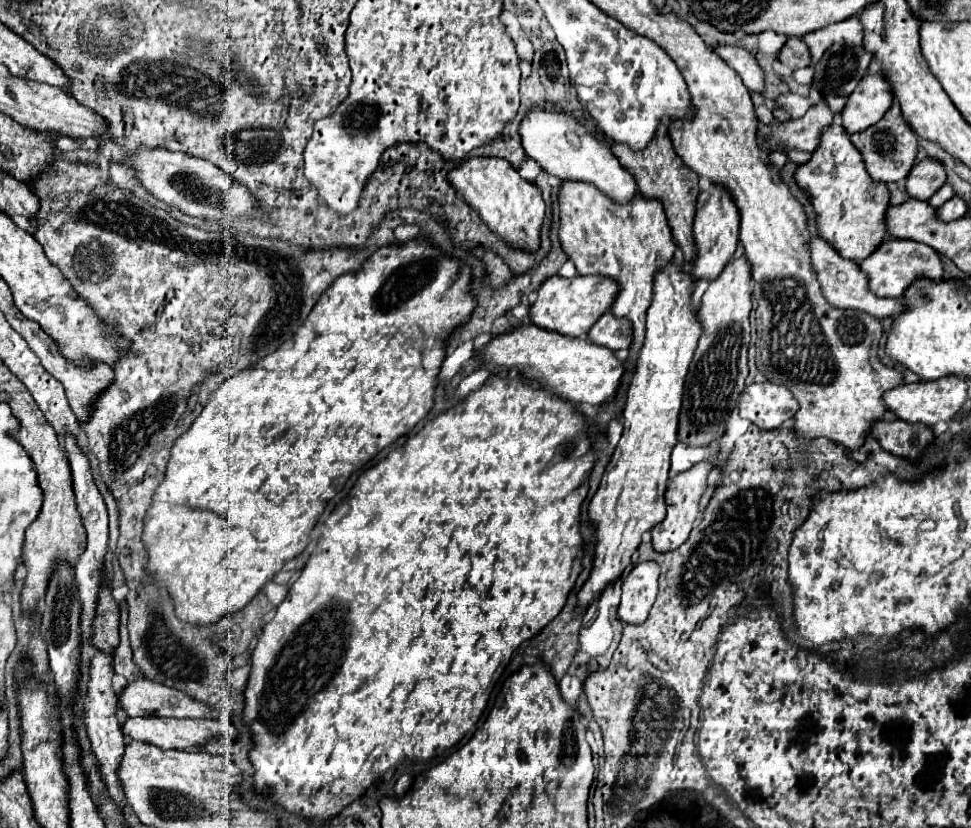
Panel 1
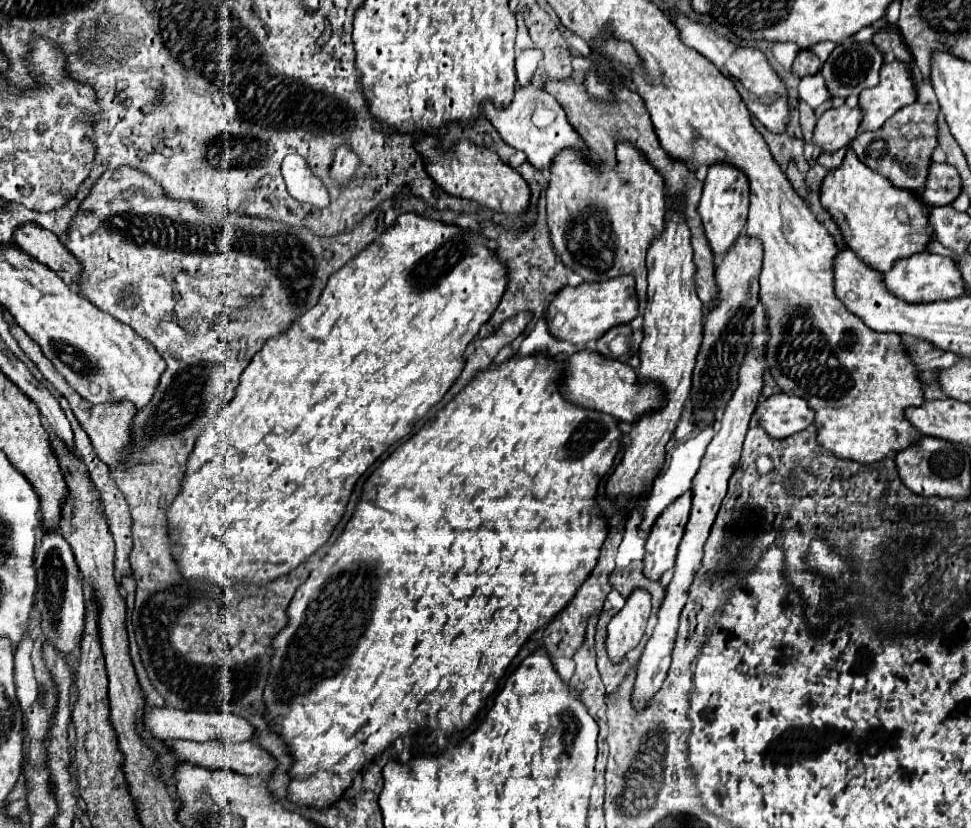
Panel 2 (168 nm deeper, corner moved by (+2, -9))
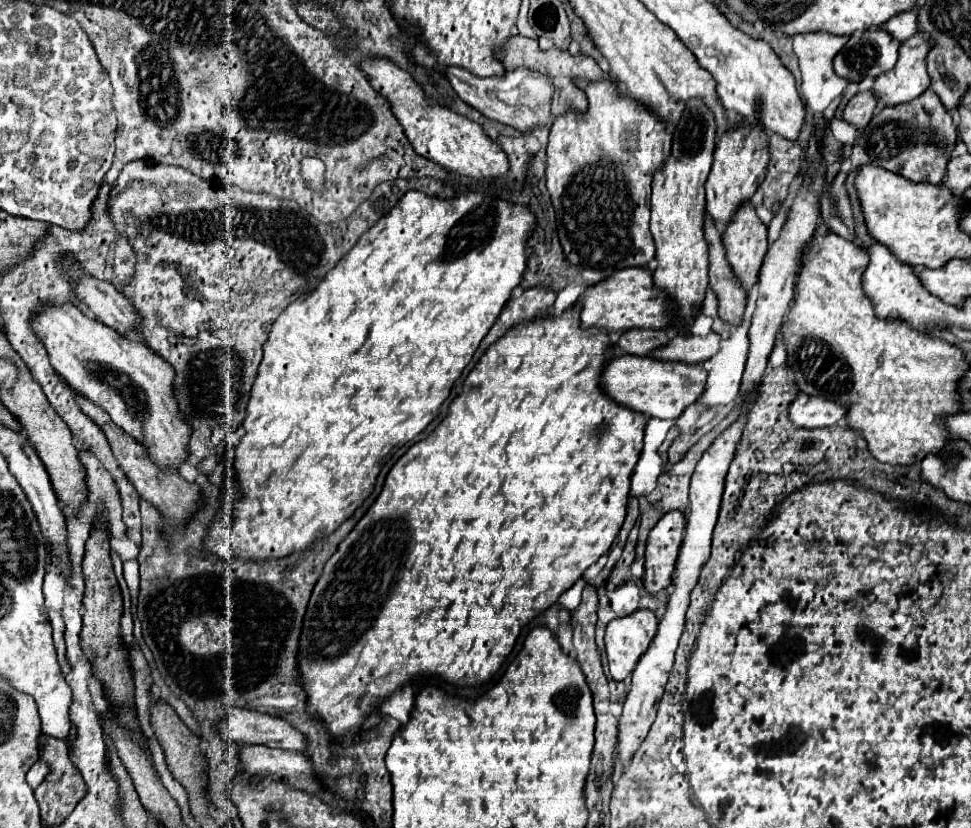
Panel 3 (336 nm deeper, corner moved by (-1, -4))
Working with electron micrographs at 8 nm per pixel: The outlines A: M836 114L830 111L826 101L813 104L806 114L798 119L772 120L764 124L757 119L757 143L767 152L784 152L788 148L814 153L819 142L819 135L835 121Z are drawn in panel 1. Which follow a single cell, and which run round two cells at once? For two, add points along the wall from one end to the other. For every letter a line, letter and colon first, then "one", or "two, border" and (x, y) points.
A: one

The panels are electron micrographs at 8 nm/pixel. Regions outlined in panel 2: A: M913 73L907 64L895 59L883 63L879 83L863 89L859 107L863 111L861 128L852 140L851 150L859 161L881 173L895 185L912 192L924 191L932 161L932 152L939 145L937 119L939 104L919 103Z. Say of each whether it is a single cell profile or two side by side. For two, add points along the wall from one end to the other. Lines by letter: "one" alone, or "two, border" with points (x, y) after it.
A: two, border (916, 101), (902, 106), (878, 128), (860, 131)

